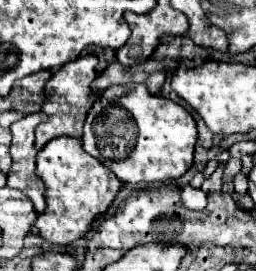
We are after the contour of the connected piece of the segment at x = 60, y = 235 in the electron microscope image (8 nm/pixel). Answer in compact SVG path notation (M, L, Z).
M57 137L51 139L39 153L37 153L37 175L43 179L47 191L47 209L37 215L35 227L43 239L55 245L69 245L83 237L95 217L103 215L109 205L113 203L121 181L107 171L97 159L83 151L81 139L73 137Z

